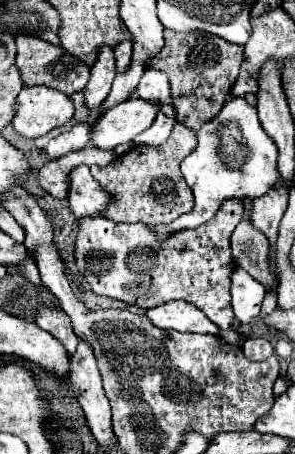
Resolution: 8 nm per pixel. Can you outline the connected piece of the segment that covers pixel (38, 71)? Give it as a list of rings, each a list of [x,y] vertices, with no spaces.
[[[18,35],[16,45],[18,45],[16,65],[22,73],[24,85],[28,85],[28,87],[46,85],[46,87],[54,87],[66,95],[72,95],[76,91],[82,91],[90,79],[90,69],[86,65],[82,65],[76,57],[70,57],[70,53],[66,53],[66,49],[62,49],[62,47],[56,47],[44,39],[30,37],[30,35]]]

